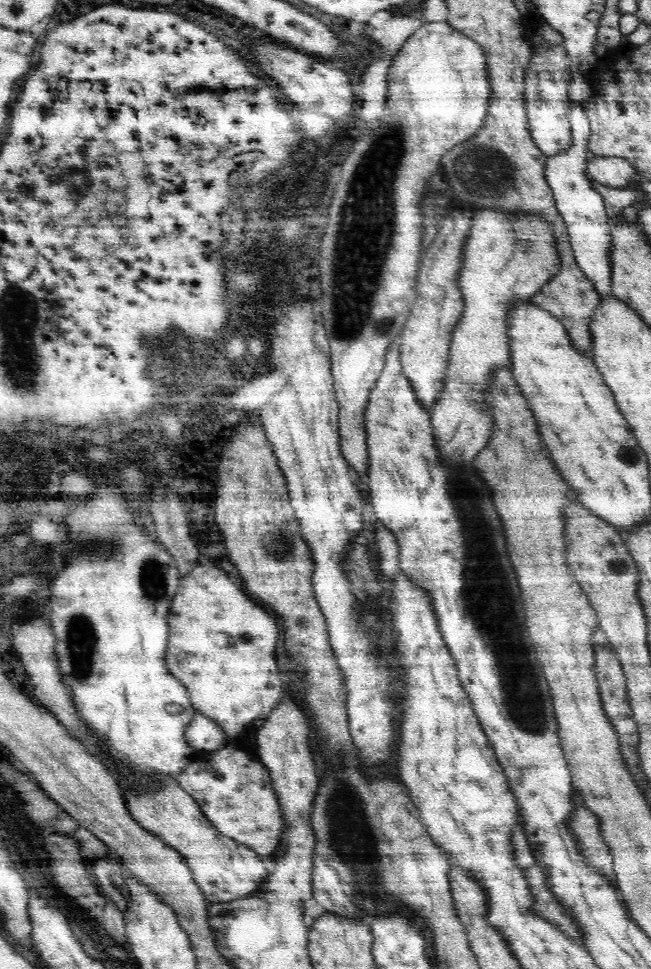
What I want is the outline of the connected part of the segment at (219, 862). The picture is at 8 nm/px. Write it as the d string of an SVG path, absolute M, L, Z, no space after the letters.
M166 776L162 787L148 791L142 785L135 790L123 790L123 795L132 818L140 827L161 838L184 857L209 903L230 902L256 894L268 874L274 872L273 858L263 858L248 846L222 835L205 818L196 800L180 787L177 779Z

